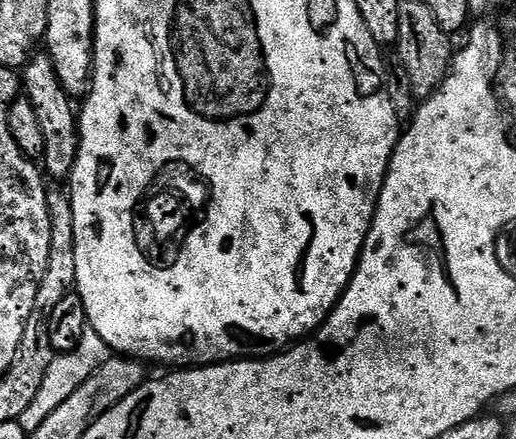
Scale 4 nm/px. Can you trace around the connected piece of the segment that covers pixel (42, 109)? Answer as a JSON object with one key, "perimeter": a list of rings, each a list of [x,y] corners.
{"perimeter":[[[35,54],[21,72],[20,83],[24,88],[25,98],[30,99],[32,109],[36,109],[40,130],[44,132],[44,153],[41,162],[44,164],[45,174],[49,178],[51,175],[54,179],[69,180],[78,156],[78,115],[76,107],[70,104],[73,103],[71,95],[60,85],[60,77],[56,77],[56,69],[49,54]]]}

